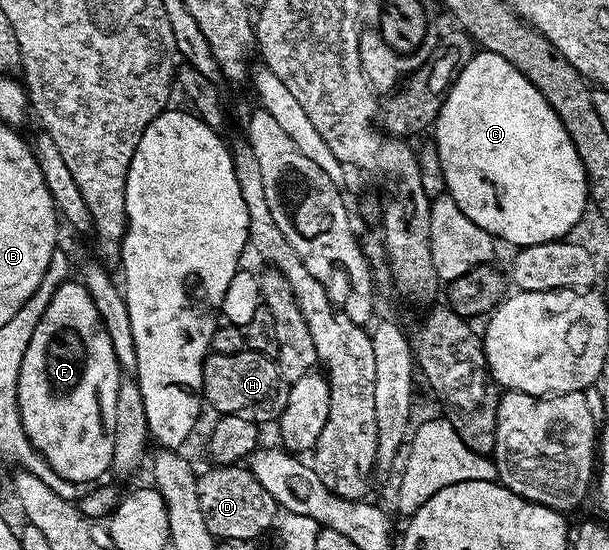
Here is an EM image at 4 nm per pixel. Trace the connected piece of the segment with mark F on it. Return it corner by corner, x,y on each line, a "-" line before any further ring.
78,280
61,283
57,292
53,292
53,300
49,300
49,308
45,308
45,316
41,316
41,324
37,324
37,329
33,331
29,348
25,348
25,360
21,360
17,384
17,400
25,436
29,436
33,448
51,465
53,472
65,480
76,484
98,483
98,478
110,471
120,377
119,361
117,356
113,356
113,344
97,312
97,304
93,304
93,296
89,296

